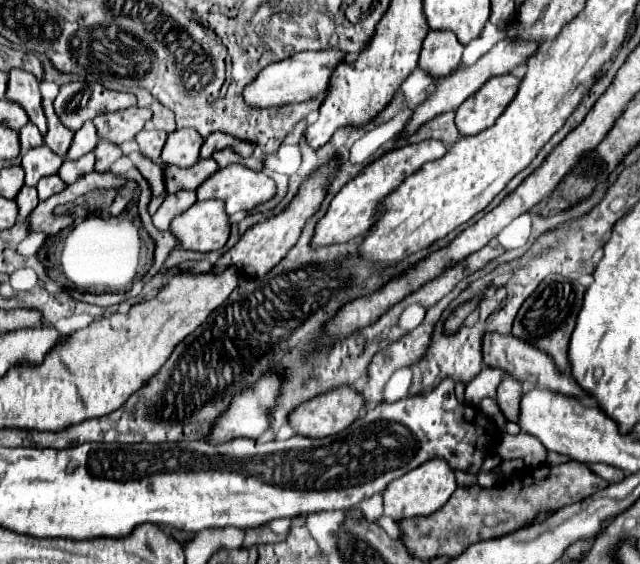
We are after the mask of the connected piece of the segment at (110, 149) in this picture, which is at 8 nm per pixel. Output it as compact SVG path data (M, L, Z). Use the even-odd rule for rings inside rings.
M102 139L100 145L94 149L94 155L96 155L96 165L94 165L94 169L96 169L98 173L104 173L104 171L108 171L110 165L112 165L116 159L120 159L124 153L122 153L122 149L120 149L118 145L108 143L108 141Z

